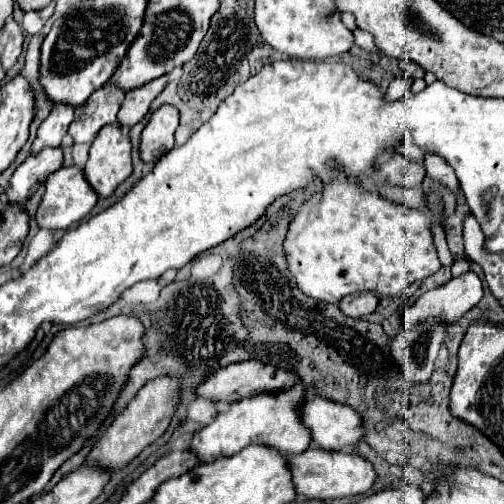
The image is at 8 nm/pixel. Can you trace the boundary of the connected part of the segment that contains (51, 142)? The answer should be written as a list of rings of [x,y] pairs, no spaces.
[[[59,104],[59,108],[53,108],[47,120],[37,130],[37,138],[31,146],[31,154],[37,154],[47,146],[57,148],[59,144],[63,144],[71,120],[73,120],[73,108],[63,108],[63,104]]]

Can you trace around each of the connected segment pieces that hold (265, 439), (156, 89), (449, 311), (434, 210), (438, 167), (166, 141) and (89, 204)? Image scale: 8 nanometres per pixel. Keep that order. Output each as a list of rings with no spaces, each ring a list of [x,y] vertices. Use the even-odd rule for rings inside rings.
[[[295,384],[287,392],[259,394],[233,402],[227,412],[217,414],[209,426],[193,434],[193,438],[187,442],[187,450],[193,452],[199,458],[199,462],[211,462],[213,458],[233,456],[249,444],[275,448],[281,456],[299,454],[311,442],[307,440],[307,432],[299,428],[299,420],[295,420],[295,408],[291,408],[291,404],[299,404],[299,396],[305,396],[303,384]]]
[[[165,76],[157,78],[149,84],[145,84],[143,88],[135,88],[125,96],[125,102],[117,114],[117,122],[121,128],[131,128],[137,122],[141,122],[145,118],[145,114],[149,112],[151,102],[155,100],[155,96],[165,88]]]
[[[467,272],[461,278],[453,278],[443,286],[437,286],[419,296],[419,300],[405,310],[403,328],[409,330],[427,318],[439,318],[443,324],[453,326],[459,322],[483,296],[481,280],[477,274]]]
[[[341,168],[335,170],[335,180],[323,184],[319,192],[315,192],[307,202],[303,202],[303,206],[291,220],[289,232],[283,240],[287,266],[289,272],[295,276],[297,288],[317,302],[337,304],[341,298],[353,292],[373,292],[377,298],[393,298],[405,288],[409,288],[413,282],[421,282],[433,276],[441,268],[431,232],[433,224],[443,222],[441,196],[429,192],[425,196],[427,212],[421,212],[385,200],[375,192],[367,192],[361,188],[359,182],[351,182],[351,178]]]
[[[425,152],[425,166],[427,166],[427,176],[441,182],[443,186],[447,186],[449,190],[457,190],[459,182],[455,178],[453,168],[445,162],[443,156],[435,154],[435,152]]]
[[[161,106],[151,114],[147,126],[141,132],[141,160],[157,162],[165,152],[173,148],[173,134],[179,126],[179,112],[175,106]]]
[[[77,166],[59,168],[45,182],[45,194],[43,194],[43,200],[41,200],[39,208],[37,208],[35,220],[37,220],[39,228],[45,228],[45,230],[53,230],[53,232],[67,230],[75,222],[83,220],[91,212],[95,202],[97,202],[97,194],[93,192],[89,182],[85,180],[83,172],[77,170]]]

